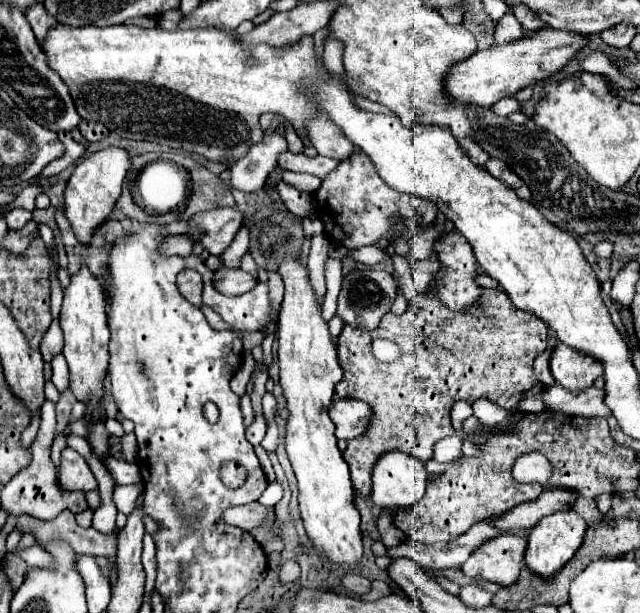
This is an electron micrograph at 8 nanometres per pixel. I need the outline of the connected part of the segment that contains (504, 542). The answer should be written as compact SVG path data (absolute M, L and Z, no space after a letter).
M495 537L495 541L487 541L487 545L483 545L483 549L475 553L475 557L469 557L461 569L473 579L485 579L499 585L513 585L523 569L525 549L525 537Z

